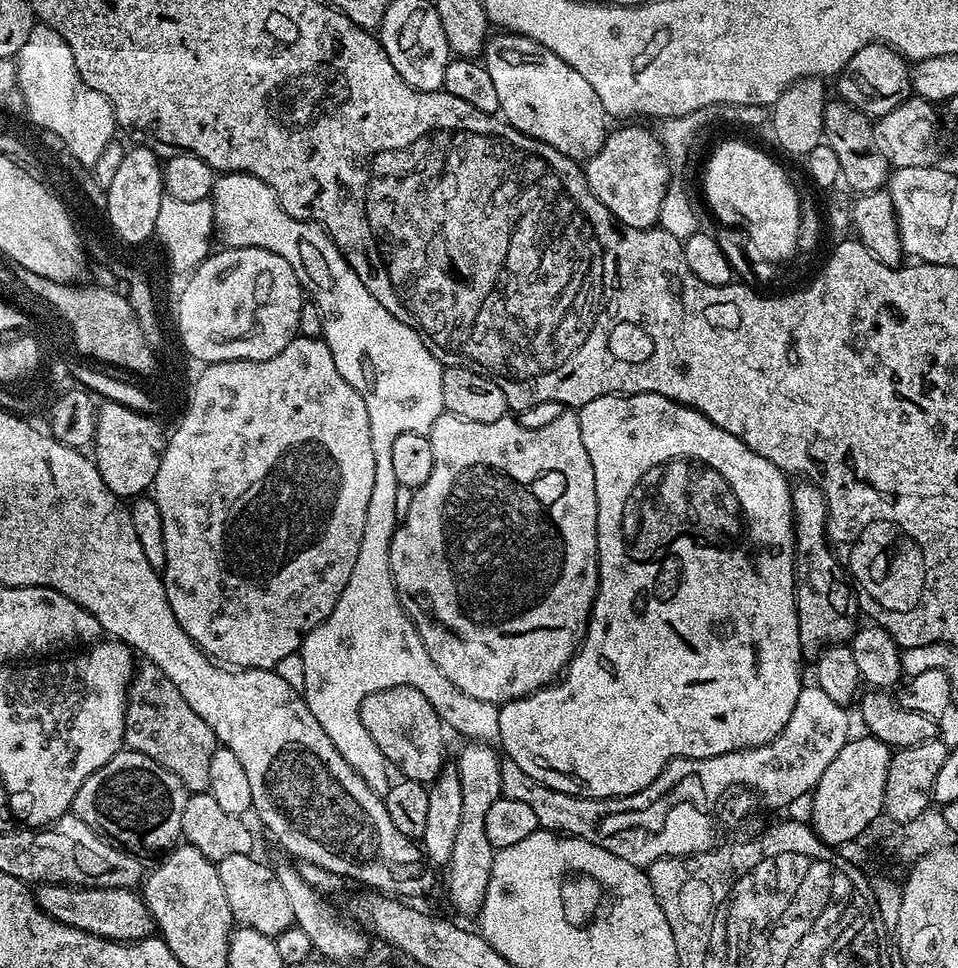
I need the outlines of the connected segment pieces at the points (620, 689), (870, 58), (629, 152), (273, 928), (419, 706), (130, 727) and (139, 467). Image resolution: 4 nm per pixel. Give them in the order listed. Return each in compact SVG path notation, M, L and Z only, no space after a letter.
M638 392L638 393L635 393L635 394L613 394L613 395L610 395L610 396L603 396L603 397L602 397L602 398L594 398L594 402L586 402L586 403L585 403L585 404L584 404L584 405L582 405L582 407L581 407L581 408L579 408L579 410L578 410L578 415L579 415L579 417L580 417L580 425L581 425L581 426L582 426L582 446L586 446L586 454L590 454L590 466L594 466L594 490L595 490L595 491L596 491L596 501L597 501L597 502L598 502L598 522L597 522L597 523L596 523L596 533L597 533L597 534L598 534L598 590L597 590L597 591L596 591L596 597L595 597L595 598L594 598L594 602L593 602L593 603L592 603L592 613L591 613L591 614L590 614L590 615L589 615L589 616L588 616L588 628L587 628L587 630L586 630L586 631L585 631L585 632L584 632L584 635L583 635L583 637L582 637L582 639L581 639L581 640L580 640L580 641L579 641L579 644L578 644L578 647L577 647L577 650L576 650L576 652L575 652L575 653L574 653L574 654L573 654L573 655L572 655L572 660L571 660L571 661L570 661L570 662L569 662L569 663L568 663L568 666L567 666L567 668L565 668L565 669L564 669L564 671L563 671L563 673L562 673L562 675L561 675L561 676L560 676L560 677L559 677L559 679L557 679L557 680L556 680L556 681L555 681L555 682L553 682L553 683L551 683L551 684L549 684L549 685L548 685L548 687L547 687L547 688L539 688L539 690L537 690L537 691L536 691L536 692L531 692L531 694L529 694L529 695L528 695L528 696L523 696L523 697L522 697L522 698L518 698L518 699L517 699L517 700L512 700L512 701L510 701L510 703L509 703L509 704L502 704L502 705L499 705L499 710L500 710L500 717L499 717L499 718L498 718L498 730L499 730L499 731L500 731L500 739L499 739L499 741L498 741L498 744L499 744L499 747L500 747L500 746L502 746L502 747L504 747L504 750L503 750L503 749L502 749L502 752L503 752L503 755L504 755L504 756L505 756L505 757L507 757L507 759L510 759L510 760L512 760L512 761L513 761L513 762L515 762L515 764L516 764L516 765L518 765L518 766L519 766L519 767L520 767L520 768L521 768L521 770L522 770L522 771L524 771L524 772L525 772L525 773L526 773L526 774L530 774L530 778L534 778L534 779L535 779L535 780L537 780L537 781L538 781L538 782L542 782L542 783L543 783L543 784L545 784L545 785L546 785L546 786L547 786L547 788L553 788L553 790L555 790L555 792L561 792L561 793L562 793L562 794L570 794L570 795L571 795L571 796L581 796L581 797L582 797L582 798L590 798L590 799L591 799L591 800L609 800L609 799L610 799L610 798L614 798L614 797L615 797L615 796L629 796L629 795L630 795L630 794L634 794L634 793L635 793L635 792L641 792L641 791L642 791L642 790L643 790L643 789L644 789L644 788L645 788L645 787L646 787L646 786L650 786L650 782L654 782L654 778L658 778L658 774L662 774L662 770L663 770L663 769L664 769L664 768L665 768L665 767L666 767L666 766L667 766L667 764L669 764L669 763L670 763L670 761L671 761L671 760L677 760L677 759L678 759L678 758L682 758L682 757L683 757L683 756L685 756L685 757L686 757L686 758L694 758L694 759L695 759L695 760L697 760L697 759L698 759L698 758L710 758L710 757L711 757L711 756L717 756L717 755L718 755L718 754L726 754L726 753L727 753L727 752L741 752L741 750L743 750L743 748L757 748L757 747L758 747L758 746L762 746L762 745L763 745L763 744L768 744L768 743L770 743L770 742L771 742L771 740L773 740L773 739L774 739L774 738L778 738L778 737L779 737L779 736L780 736L780 735L781 735L781 734L782 734L782 730L783 730L783 729L784 729L784 727L785 727L785 726L786 726L786 722L790 722L790 714L794 714L794 706L795 706L795 705L796 705L796 703L797 703L797 702L798 702L798 694L799 694L799 693L800 693L800 689L801 689L801 687L802 687L802 681L800 681L800 660L801 660L801 661L802 661L802 653L801 653L801 651L800 651L800 635L799 635L799 634L798 634L798 614L797 614L797 613L796 613L796 535L795 535L795 534L794 534L794 530L793 530L793 529L792 529L792 488L791 488L791 487L790 487L790 483L789 483L789 484L788 484L788 480L789 480L789 477L788 477L788 476L787 476L787 475L786 475L786 474L785 474L785 472L783 472L783 470L782 470L782 469L781 469L781 468L779 468L779 467L778 467L778 466L774 466L774 462L770 462L770 461L769 461L769 460L767 460L767 459L766 459L766 458L762 458L762 454L754 454L754 450L750 450L750 446L746 446L746 442L742 442L742 441L741 441L741 440L739 440L739 439L738 439L738 438L734 438L734 434L730 434L730 433L729 433L729 432L727 432L727 431L726 431L726 430L722 430L722 426L714 426L714 422L710 422L710 418L706 418L706 417L705 417L705 416L703 416L703 415L702 415L702 414L701 414L701 412L699 412L699 410L698 410L698 409L697 409L697 408L690 408L690 407L688 407L688 405L687 405L687 404L680 404L680 403L679 403L679 402L677 402L677 400L671 400L671 399L670 399L670 398L666 398L666 397L665 397L665 396L659 396L659 395L658 395L658 394L654 394L654 393L653 393L653 392Z
M867 44L846 62L838 74L840 80L839 99L851 104L869 118L890 114L907 97L913 95L912 70L909 61L893 50L889 44Z
M632 122L629 128L620 128L609 131L602 150L591 156L583 165L584 177L598 202L614 214L614 218L620 224L628 228L655 228L660 223L660 211L662 200L666 198L668 184L672 180L672 166L670 157L664 152L664 146L660 137L648 128L639 128L639 123Z
M230 854L230 858L222 858L216 864L218 878L222 878L222 891L226 893L233 921L241 928L253 928L258 934L274 938L282 934L282 930L293 927L294 913L282 885L278 883L275 867L254 857L252 854Z
M394 686L370 694L360 707L360 724L366 726L366 734L374 738L378 750L382 750L385 760L393 769L400 771L405 780L413 780L422 785L431 784L444 768L445 725L422 690L410 686Z
M141 663L132 673L132 684L128 688L124 743L131 751L154 758L170 774L178 774L189 793L206 792L210 786L210 758L218 747L215 734L190 710L186 698L178 694L178 686L166 678L158 666Z
M105 399L96 418L94 453L96 469L102 474L102 482L110 486L115 496L135 498L151 489L162 462L166 443L166 428L151 415L135 412L118 402Z

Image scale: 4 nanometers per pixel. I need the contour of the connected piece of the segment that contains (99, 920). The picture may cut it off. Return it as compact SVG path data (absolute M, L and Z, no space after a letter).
M42 884L34 892L38 906L50 918L98 938L135 942L153 935L150 910L139 891L130 888L82 888L71 884Z

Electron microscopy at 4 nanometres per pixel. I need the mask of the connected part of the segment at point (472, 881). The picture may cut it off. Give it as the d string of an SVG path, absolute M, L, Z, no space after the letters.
M469 741L465 743L455 765L459 774L462 791L462 817L458 826L457 836L448 862L444 866L446 871L446 890L454 909L464 916L472 917L480 911L485 900L486 886L489 885L490 867L496 850L490 846L486 837L486 811L490 810L494 802L500 799L501 790L501 757L491 749L489 743L483 741Z

